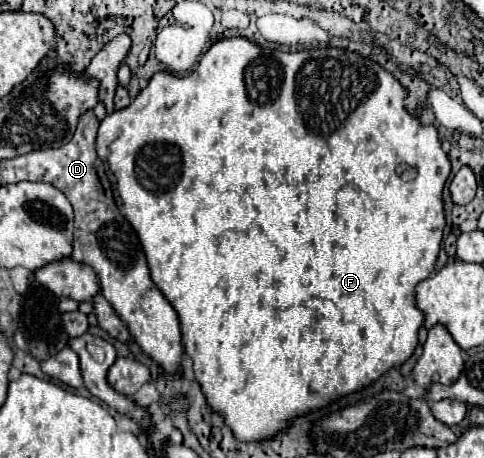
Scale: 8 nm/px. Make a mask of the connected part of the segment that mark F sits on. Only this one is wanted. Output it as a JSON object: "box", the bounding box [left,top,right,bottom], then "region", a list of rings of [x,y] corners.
{"box":[97,37,451,441],"region":[[[231,37],[231,39],[221,39],[217,41],[197,63],[195,71],[189,75],[173,75],[173,73],[155,73],[153,79],[149,81],[149,85],[131,101],[129,107],[115,111],[111,115],[107,115],[101,125],[99,125],[99,133],[97,133],[97,153],[101,159],[105,159],[109,163],[111,173],[117,179],[117,207],[119,211],[125,215],[125,219],[131,223],[131,227],[135,229],[145,257],[147,257],[147,265],[151,271],[151,279],[153,283],[161,289],[161,293],[167,297],[167,301],[173,305],[173,309],[179,315],[181,321],[181,331],[183,331],[183,347],[185,353],[191,357],[193,361],[193,371],[195,371],[195,379],[201,385],[201,391],[205,393],[205,399],[209,403],[209,407],[213,411],[217,411],[223,419],[225,425],[233,431],[237,441],[267,441],[273,439],[275,435],[279,435],[281,431],[285,431],[295,417],[313,413],[329,403],[333,403],[335,399],[349,395],[349,393],[357,393],[359,389],[375,383],[383,373],[387,373],[391,367],[399,367],[403,365],[415,351],[417,347],[417,333],[421,329],[423,323],[423,315],[421,311],[415,307],[415,285],[423,279],[427,279],[433,269],[435,269],[435,261],[439,255],[439,247],[441,247],[441,235],[443,235],[443,227],[445,227],[445,213],[443,213],[443,199],[441,199],[441,191],[443,185],[451,173],[451,163],[447,153],[441,149],[441,141],[437,135],[435,127],[423,127],[419,123],[417,117],[413,117],[411,113],[407,113],[403,101],[407,97],[407,91],[401,87],[401,83],[387,73],[379,63],[365,59],[357,53],[349,53],[343,49],[333,49],[331,47],[331,57],[329,57],[329,47],[323,49],[311,49],[311,51],[297,51],[297,53],[281,53],[277,49],[263,49],[251,41],[247,41],[245,37]]]}

